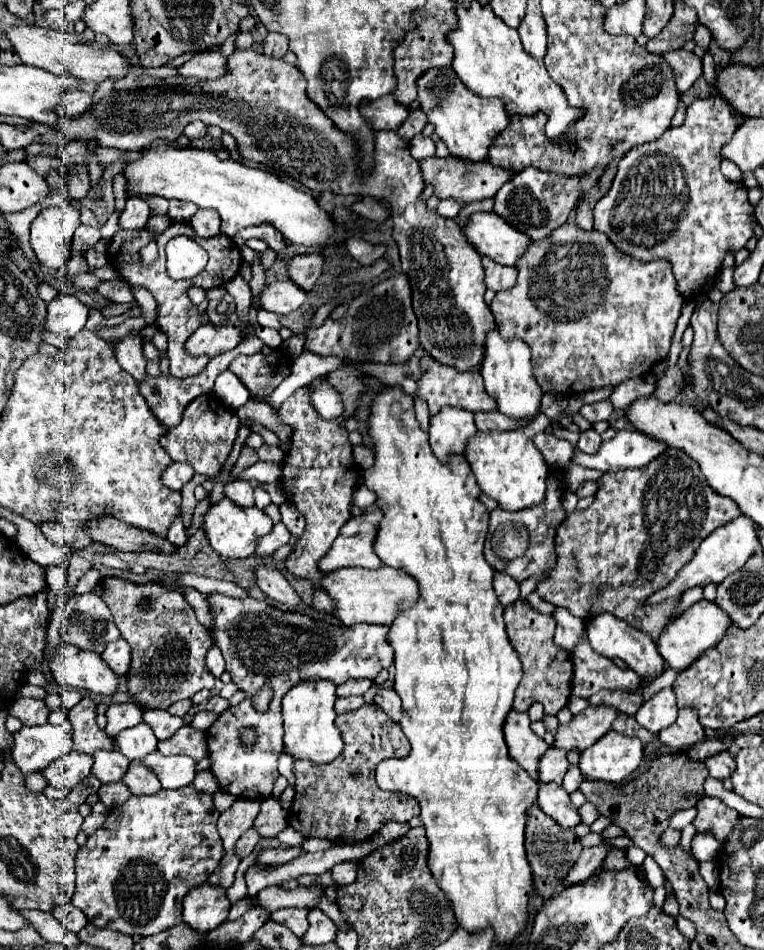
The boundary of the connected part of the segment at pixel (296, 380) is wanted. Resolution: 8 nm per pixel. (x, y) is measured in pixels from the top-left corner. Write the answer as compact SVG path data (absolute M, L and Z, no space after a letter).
M304 350L290 366L290 376L274 390L272 394L272 408L278 410L278 406L288 398L292 396L298 388L314 382L316 378L328 374L328 372L334 372L338 370L342 364L346 364L348 360L340 358L340 356L318 356L314 352L308 352Z

